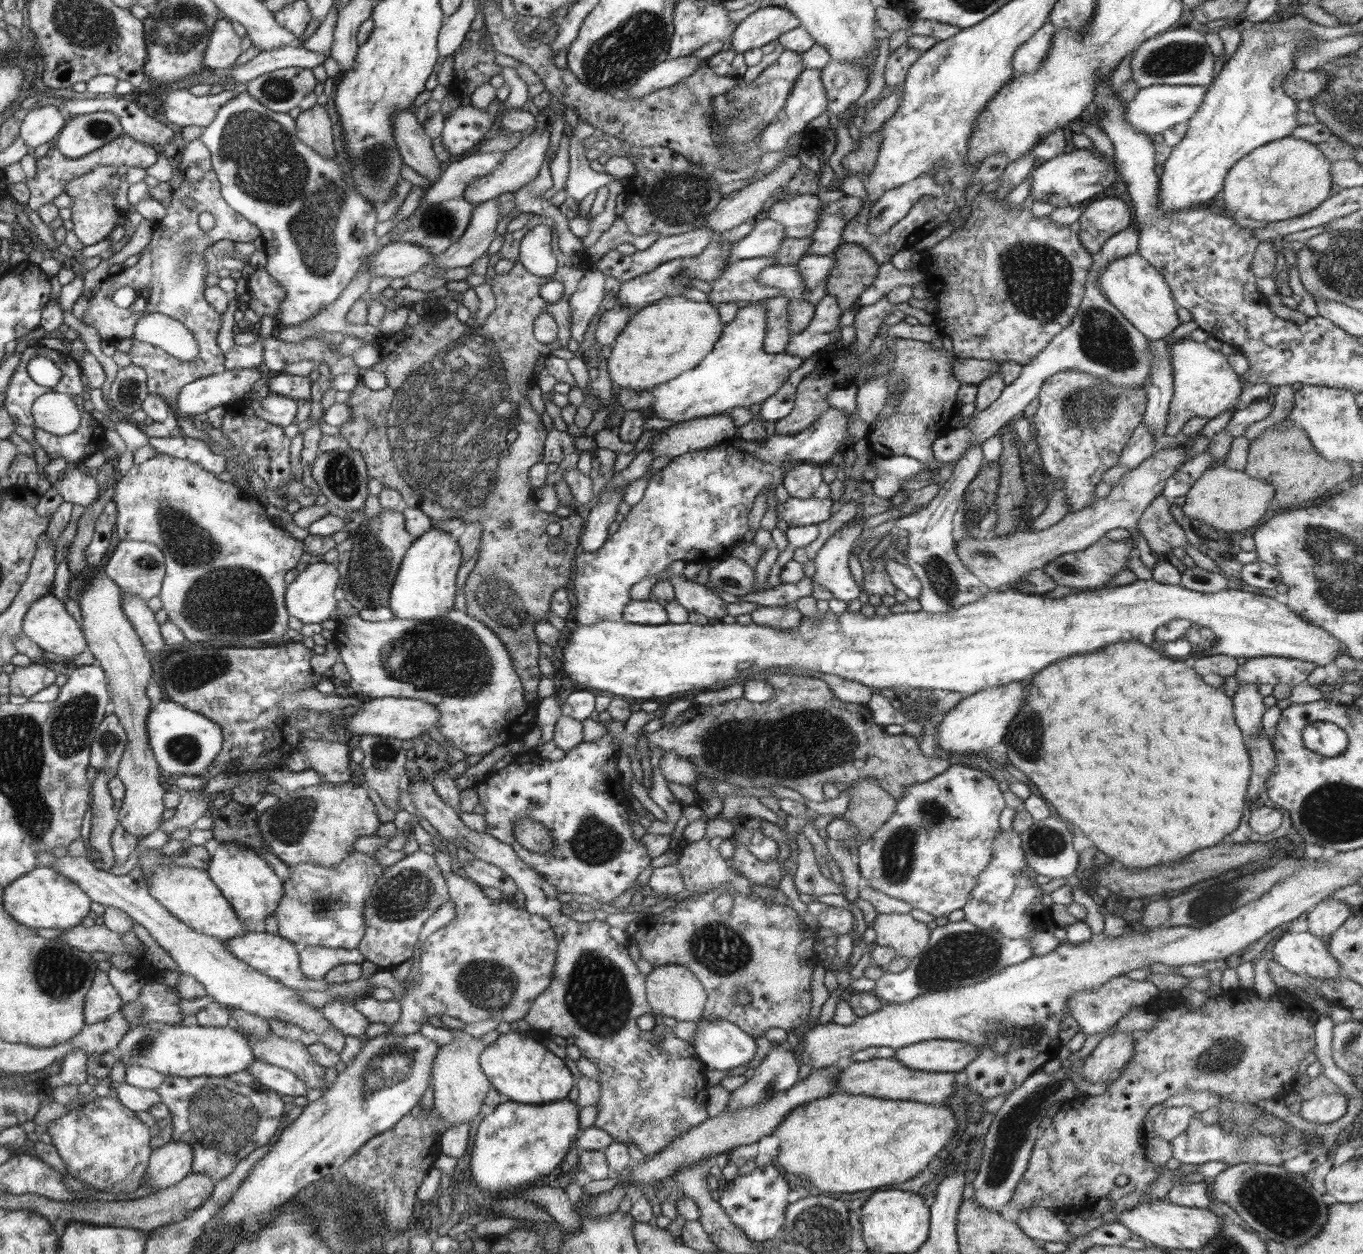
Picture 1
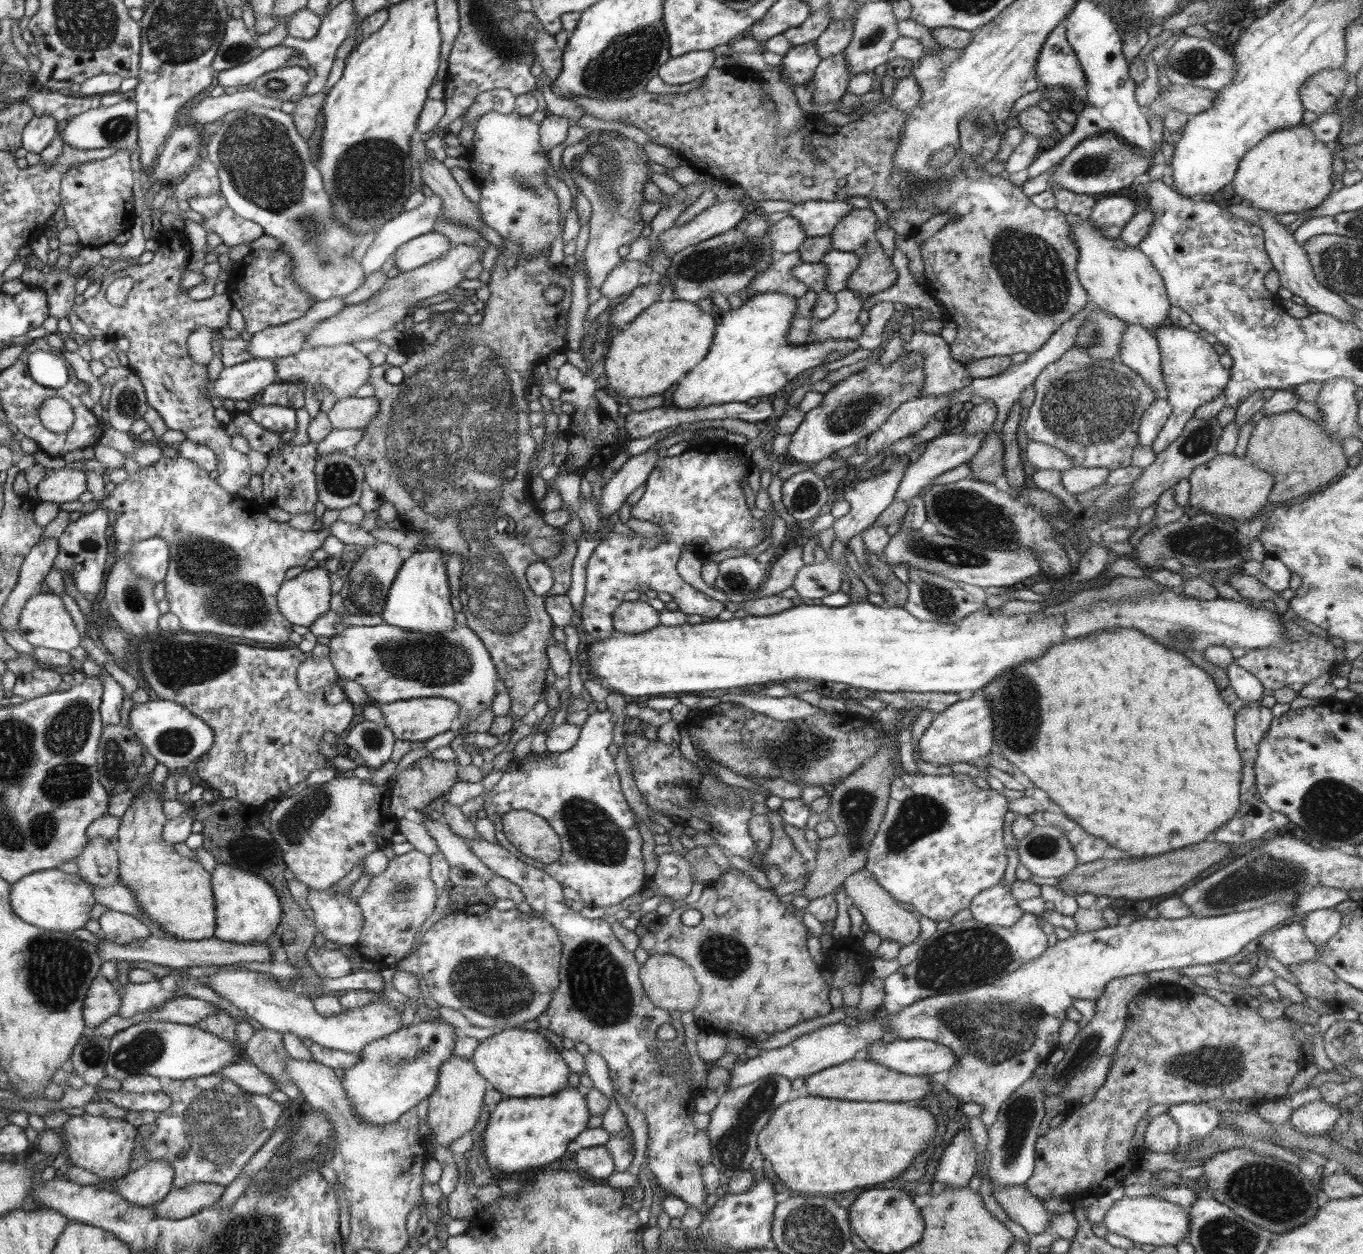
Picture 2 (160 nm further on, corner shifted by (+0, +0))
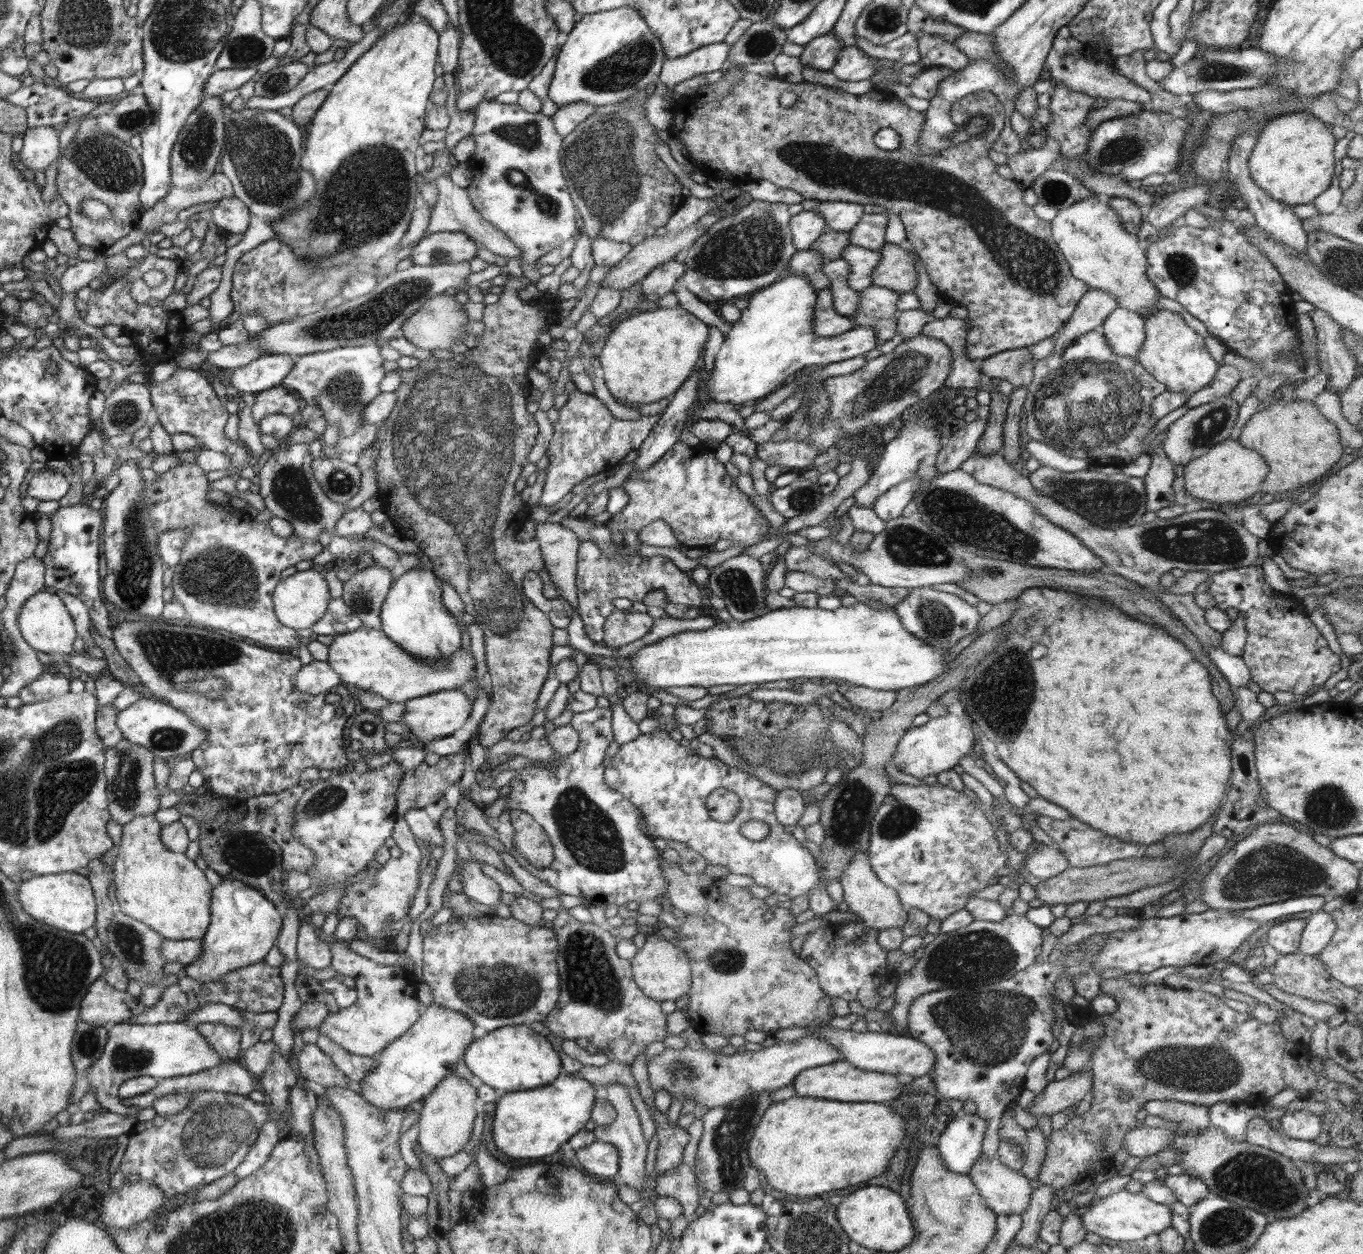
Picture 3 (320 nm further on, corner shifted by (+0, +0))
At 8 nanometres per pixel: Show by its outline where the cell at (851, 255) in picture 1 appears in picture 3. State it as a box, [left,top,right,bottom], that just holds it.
[872,243,918,293]

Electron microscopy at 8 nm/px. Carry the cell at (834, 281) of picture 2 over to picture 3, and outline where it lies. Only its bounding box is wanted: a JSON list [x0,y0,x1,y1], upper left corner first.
[841,244,881,290]

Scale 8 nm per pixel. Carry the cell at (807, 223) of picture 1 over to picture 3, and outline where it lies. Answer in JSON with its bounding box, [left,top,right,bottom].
[814,201,864,232]

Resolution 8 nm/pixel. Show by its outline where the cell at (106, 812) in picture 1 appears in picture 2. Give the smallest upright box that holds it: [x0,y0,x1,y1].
[75,837,119,886]

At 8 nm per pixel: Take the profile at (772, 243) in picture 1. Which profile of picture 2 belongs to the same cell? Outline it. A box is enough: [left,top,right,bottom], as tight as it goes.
[769,215,807,254]

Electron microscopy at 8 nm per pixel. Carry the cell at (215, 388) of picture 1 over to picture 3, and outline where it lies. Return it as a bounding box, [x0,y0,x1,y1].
[224,354,295,394]

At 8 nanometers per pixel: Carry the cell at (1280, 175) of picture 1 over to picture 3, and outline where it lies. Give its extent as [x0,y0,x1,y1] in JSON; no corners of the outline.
[1249,110,1337,207]

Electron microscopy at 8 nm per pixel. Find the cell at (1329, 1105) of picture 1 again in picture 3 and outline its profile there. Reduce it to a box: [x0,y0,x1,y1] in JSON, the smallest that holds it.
[1280,1110,1322,1141]

